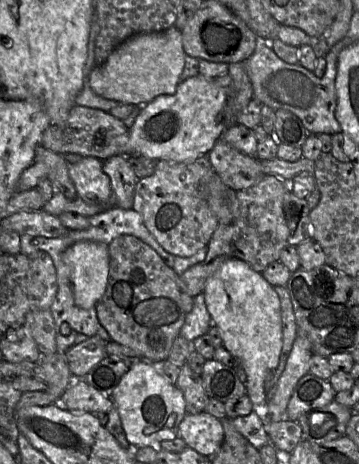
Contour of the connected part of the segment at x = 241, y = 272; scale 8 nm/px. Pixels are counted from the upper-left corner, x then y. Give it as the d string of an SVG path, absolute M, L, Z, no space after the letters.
M237 258L221 264L208 278L203 294L224 347L245 367L246 395L253 406L266 405L265 377L277 368L283 345L279 296L261 273Z

